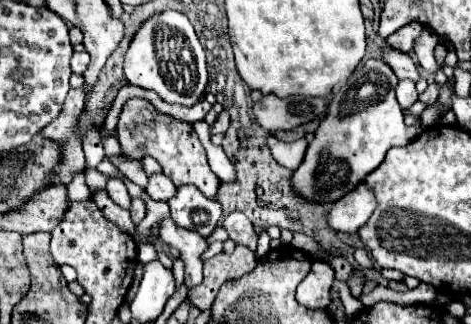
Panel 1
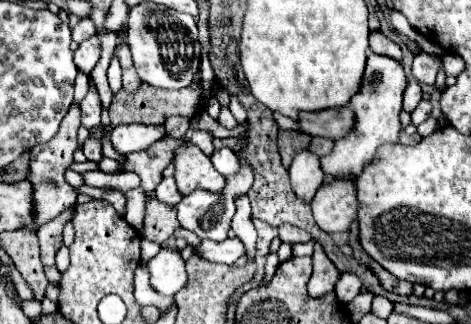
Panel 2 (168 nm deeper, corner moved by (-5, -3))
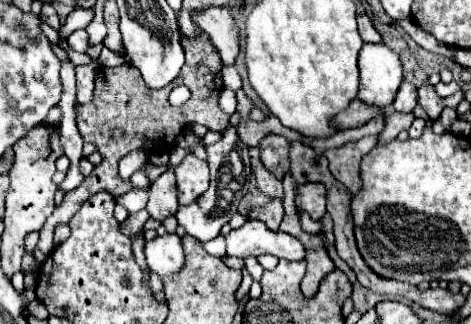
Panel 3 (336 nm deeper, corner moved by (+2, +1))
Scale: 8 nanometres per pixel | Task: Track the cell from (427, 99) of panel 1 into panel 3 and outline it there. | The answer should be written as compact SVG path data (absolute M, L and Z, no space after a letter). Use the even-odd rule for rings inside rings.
M389 112L389 116L385 118L385 128L383 128L383 132L377 136L377 144L387 144L389 140L395 140L401 130L409 130L413 118L415 118L413 114Z

